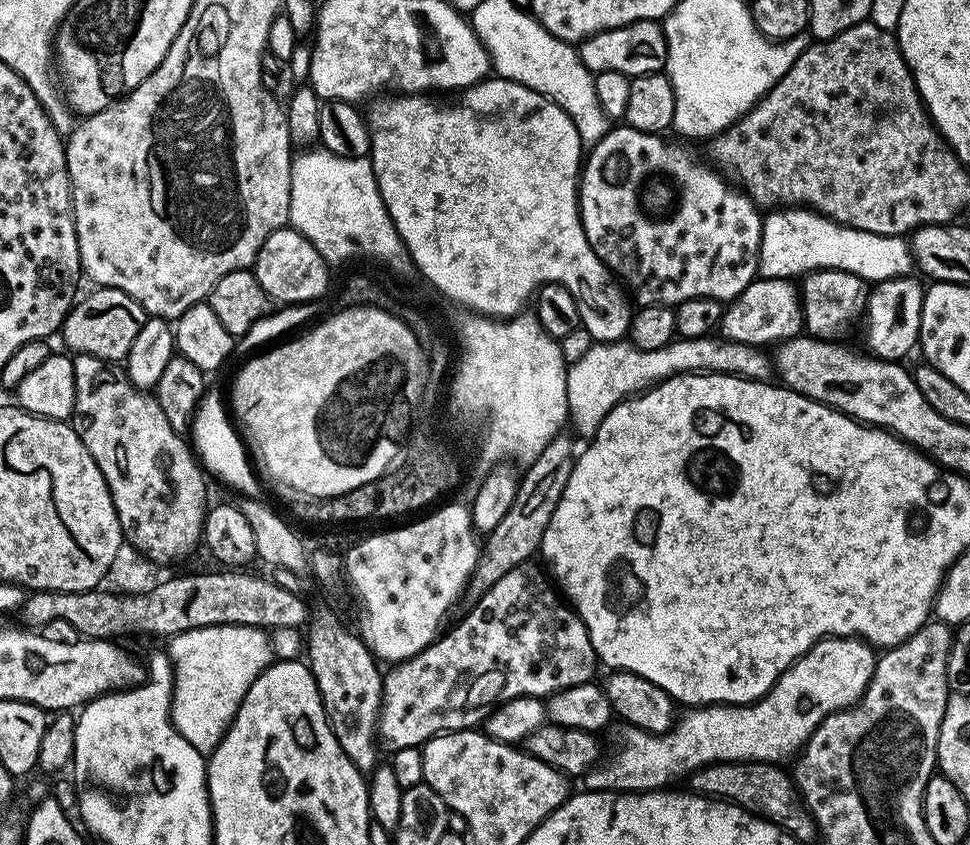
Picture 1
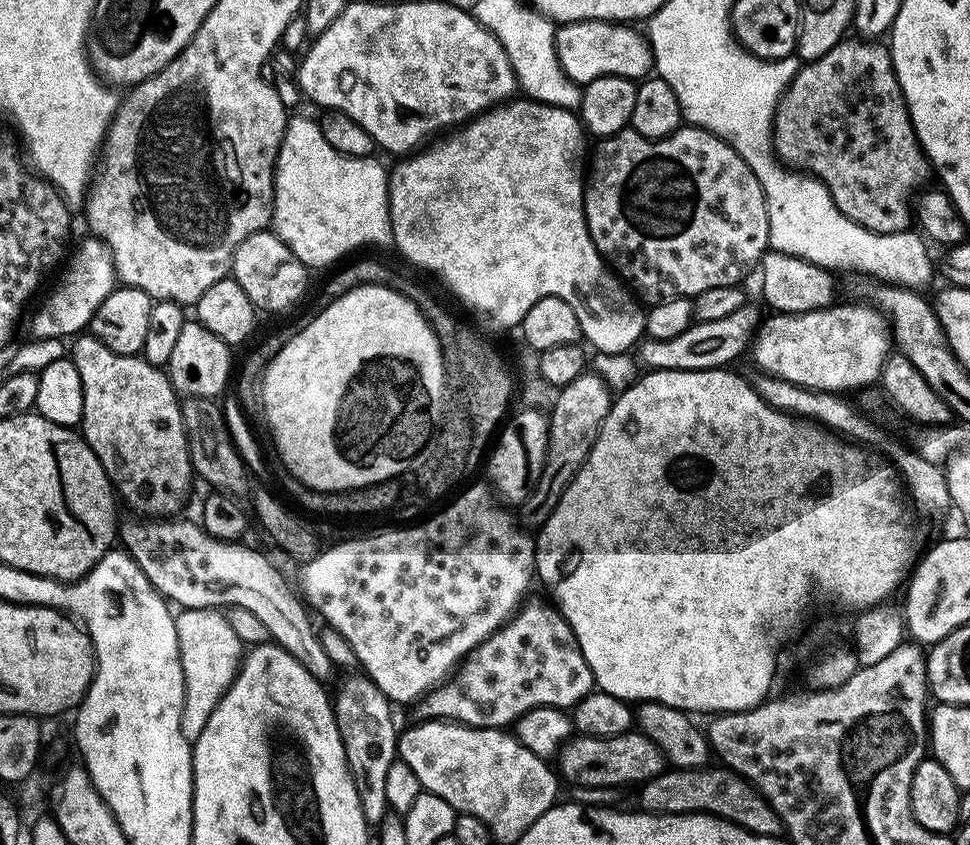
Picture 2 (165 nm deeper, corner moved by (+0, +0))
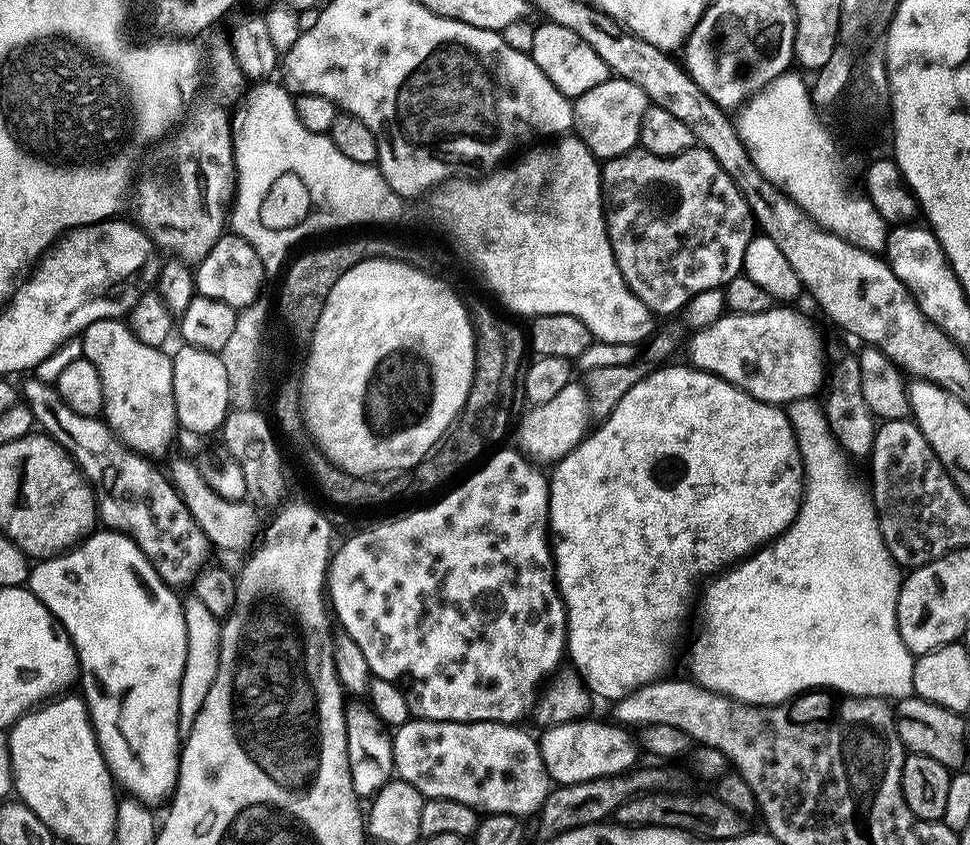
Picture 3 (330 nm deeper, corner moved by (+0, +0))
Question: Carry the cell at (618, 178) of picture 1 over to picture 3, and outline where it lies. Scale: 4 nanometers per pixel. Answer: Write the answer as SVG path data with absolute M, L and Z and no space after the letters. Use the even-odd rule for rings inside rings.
M693 146L676 156L655 156L643 150L613 156L603 161L600 186L608 207L608 237L618 270L629 290L657 317L679 313L692 299L692 268L696 268L696 264L700 264L700 268L716 268L716 256L740 252L744 240L752 241L754 215L748 199L741 194L731 174L704 147Z

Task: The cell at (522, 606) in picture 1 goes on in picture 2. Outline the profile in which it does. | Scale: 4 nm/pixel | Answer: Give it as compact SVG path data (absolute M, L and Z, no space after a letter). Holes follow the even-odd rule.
M528 602L525 603L515 615L513 615L512 619L509 620L507 624L501 626L493 636L487 636L481 644L476 645L475 650L469 652L468 655L464 657L459 667L455 669L451 679L441 684L439 688L433 689L427 696L423 697L423 699L419 701L418 707L420 707L421 717L424 718L435 718L438 720L455 722L457 724L467 724L470 728L503 729L505 726L511 725L513 722L519 720L520 715L523 714L523 712L529 712L532 708L559 708L561 710L568 710L577 704L582 697L588 696L593 691L594 681L592 679L592 671L586 662L586 658L582 654L582 650L578 646L578 642L574 638L574 634L570 630L570 626L564 621L564 615L553 607L551 603L531 604L531 602Z

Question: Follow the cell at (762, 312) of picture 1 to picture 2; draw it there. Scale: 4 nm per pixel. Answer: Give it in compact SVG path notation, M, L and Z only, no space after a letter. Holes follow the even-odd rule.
M751 307L739 308L730 314L730 318L718 318L718 322L696 322L687 328L678 338L669 340L653 340L644 338L639 341L640 356L638 360L645 369L658 370L686 370L697 372L703 368L722 368L731 365L731 360L739 358L740 354L749 347L750 337L758 327L758 320L752 317Z

